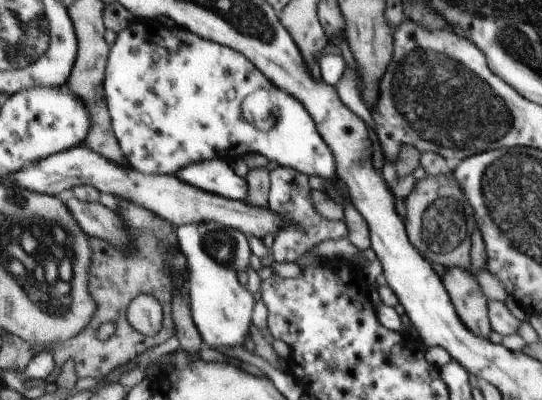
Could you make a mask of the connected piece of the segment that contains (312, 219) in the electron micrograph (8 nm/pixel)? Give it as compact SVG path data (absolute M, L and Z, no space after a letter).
M278 166L270 171L270 189L269 189L269 207L270 211L277 212L282 215L284 221L288 221L280 234L274 237L270 254L274 258L274 262L290 263L295 262L308 253L310 249L314 249L316 245L322 241L336 241L346 237L348 227L346 223L335 220L324 219L312 205L310 201L311 188L308 184L309 176L302 172L296 171L288 166Z

